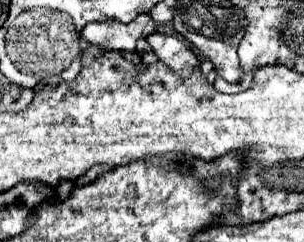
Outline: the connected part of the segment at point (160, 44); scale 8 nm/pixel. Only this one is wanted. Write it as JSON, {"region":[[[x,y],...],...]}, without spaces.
{"region":[[[151,34],[147,38],[147,42],[149,42],[151,50],[157,54],[157,58],[181,76],[191,74],[201,64],[197,54],[187,46],[187,42],[183,38],[165,36],[165,34]]]}

